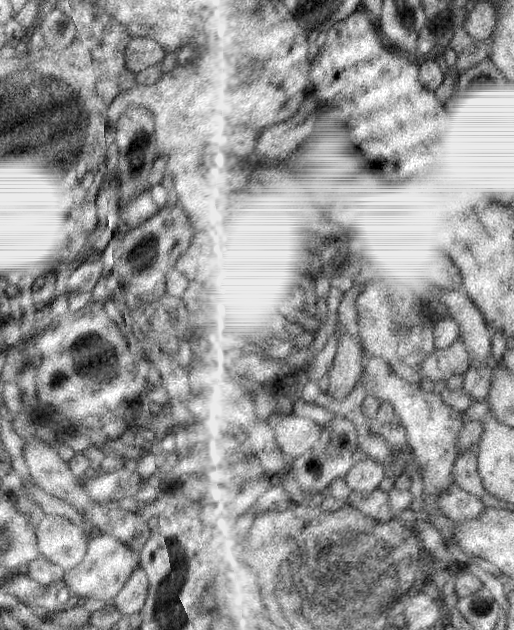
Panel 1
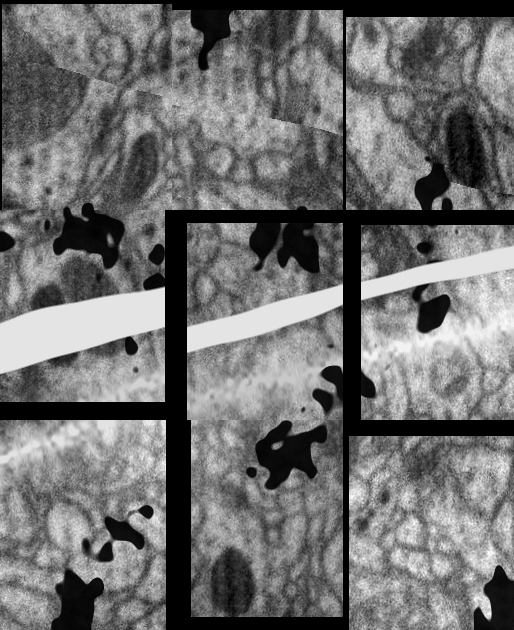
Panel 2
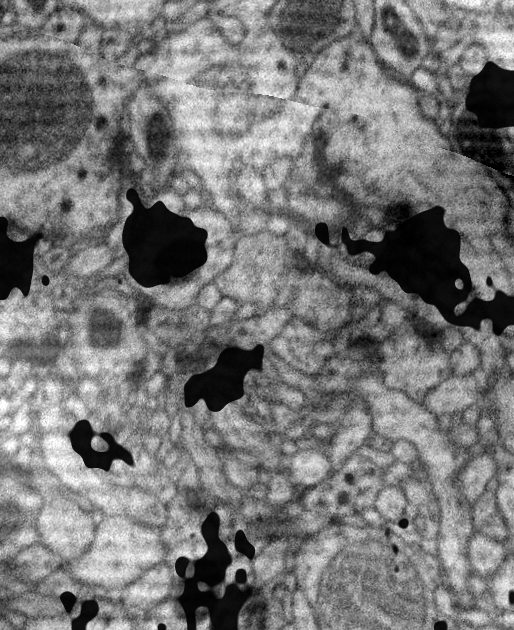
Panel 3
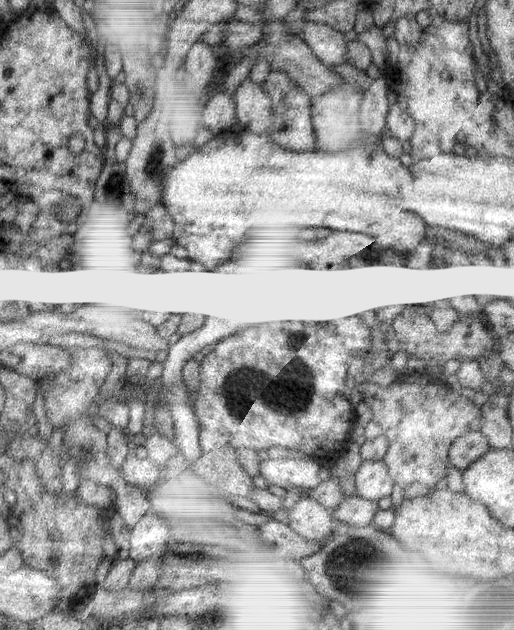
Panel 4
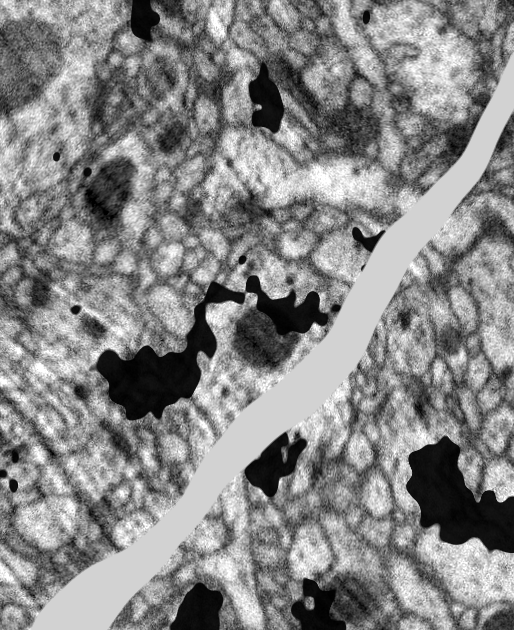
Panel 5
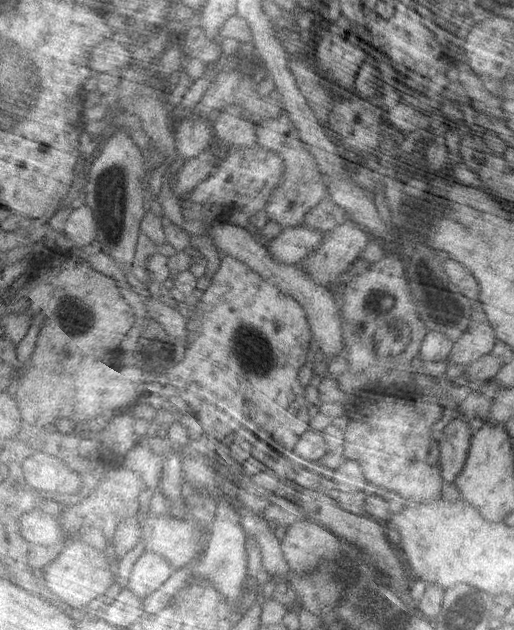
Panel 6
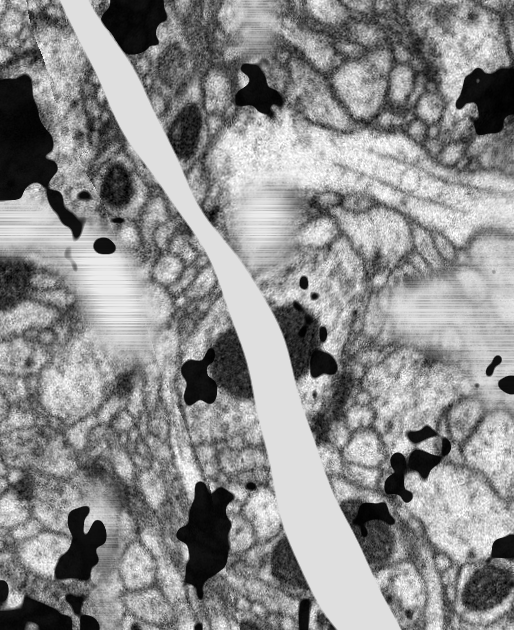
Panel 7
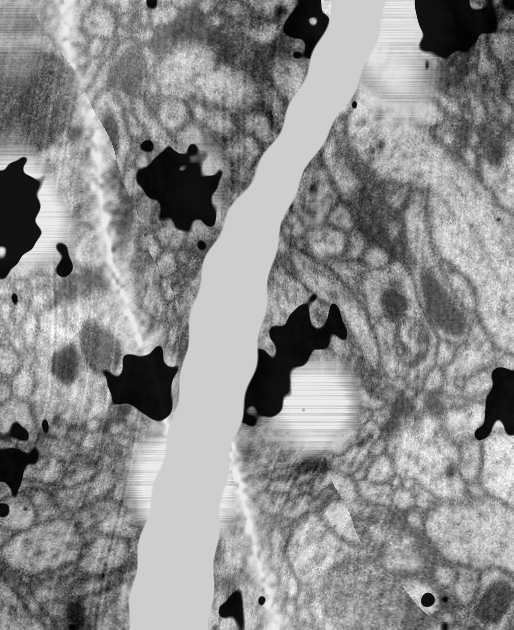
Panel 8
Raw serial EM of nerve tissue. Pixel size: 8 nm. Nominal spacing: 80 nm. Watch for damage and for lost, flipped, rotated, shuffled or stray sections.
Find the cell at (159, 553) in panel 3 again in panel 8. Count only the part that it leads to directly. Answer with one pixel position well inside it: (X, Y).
(46, 546)

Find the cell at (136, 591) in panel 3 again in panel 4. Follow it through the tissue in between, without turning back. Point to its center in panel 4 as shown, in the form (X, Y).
(151, 536)

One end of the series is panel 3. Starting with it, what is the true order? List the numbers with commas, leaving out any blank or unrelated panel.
3, 1, 2, 8, 6, 5, 7, 4

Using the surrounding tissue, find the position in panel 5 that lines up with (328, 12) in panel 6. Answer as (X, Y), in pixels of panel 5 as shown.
(313, 17)

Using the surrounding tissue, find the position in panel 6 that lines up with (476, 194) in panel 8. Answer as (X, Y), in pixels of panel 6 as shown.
(467, 192)

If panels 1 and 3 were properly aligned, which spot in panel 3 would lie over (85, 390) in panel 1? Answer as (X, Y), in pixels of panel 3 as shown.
(101, 362)

